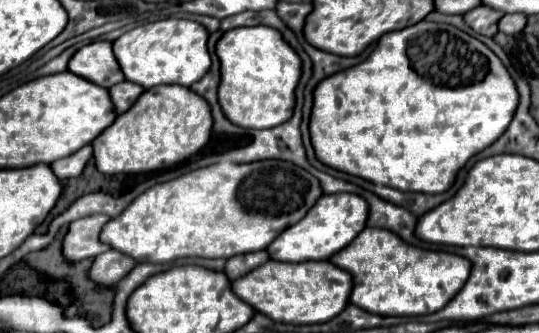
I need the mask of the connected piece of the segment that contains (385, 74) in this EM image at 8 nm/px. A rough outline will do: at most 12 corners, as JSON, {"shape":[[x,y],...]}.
{"shape":[[456,26],[316,86],[318,160],[438,194],[518,108]]}

